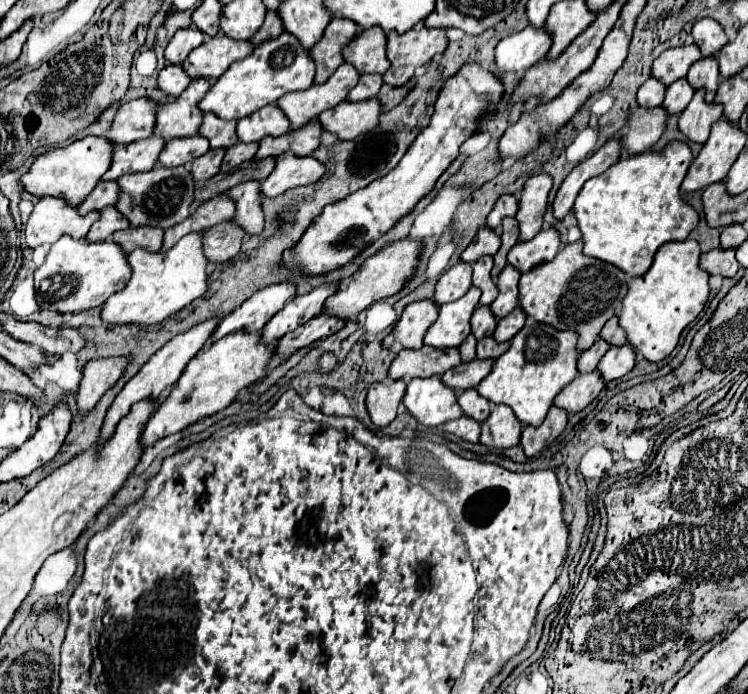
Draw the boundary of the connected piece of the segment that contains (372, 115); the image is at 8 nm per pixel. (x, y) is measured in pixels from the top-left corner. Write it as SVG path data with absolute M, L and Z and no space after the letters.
M374 97L360 103L344 101L320 113L318 119L326 131L336 133L342 141L346 141L370 133L380 123L380 115L382 115L382 103Z

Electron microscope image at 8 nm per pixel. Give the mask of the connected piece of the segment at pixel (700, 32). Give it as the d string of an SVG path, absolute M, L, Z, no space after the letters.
M704 17L704 19L694 23L692 37L694 37L694 41L700 47L704 57L714 55L716 51L720 51L728 43L728 37L726 37L722 25L710 17Z

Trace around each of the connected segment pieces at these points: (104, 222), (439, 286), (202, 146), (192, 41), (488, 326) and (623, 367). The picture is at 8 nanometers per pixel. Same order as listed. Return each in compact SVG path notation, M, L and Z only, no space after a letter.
M116 207L102 209L102 217L92 225L92 229L88 233L88 241L104 241L114 231L126 229L126 227L128 227L128 221L124 221L124 217L120 217L120 211Z
M458 261L446 273L440 275L440 279L436 283L434 301L438 305L444 305L448 301L456 301L470 287L472 287L472 265L466 261Z
M192 135L192 137L174 137L166 143L164 151L160 153L160 163L164 167L178 167L194 161L196 157L202 157L208 153L210 145L206 137Z
M192 27L178 29L166 47L166 53L164 53L166 61L180 65L184 57L188 57L188 53L194 47L198 47L202 41L204 41L204 33L200 33L200 29L192 29Z
M480 305L474 311L474 315L472 315L472 333L476 335L476 339L492 335L494 329L496 329L496 325L498 325L498 319L492 313L490 305Z
M622 345L616 349L608 349L608 353L600 359L598 363L598 371L604 373L604 381L612 381L612 379L620 379L626 373L632 371L636 363L636 351L630 345Z

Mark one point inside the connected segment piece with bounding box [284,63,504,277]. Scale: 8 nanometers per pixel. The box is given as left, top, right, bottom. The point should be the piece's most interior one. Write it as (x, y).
(345, 228)

